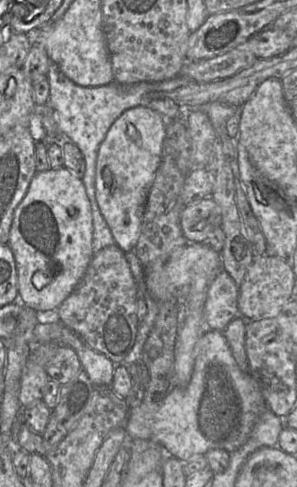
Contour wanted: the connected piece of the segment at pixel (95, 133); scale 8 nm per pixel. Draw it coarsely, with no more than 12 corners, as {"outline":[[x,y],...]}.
{"outline":[[51,60],[47,104],[60,138],[79,148],[95,255],[115,244],[95,196],[99,146],[154,83],[79,86]]}

